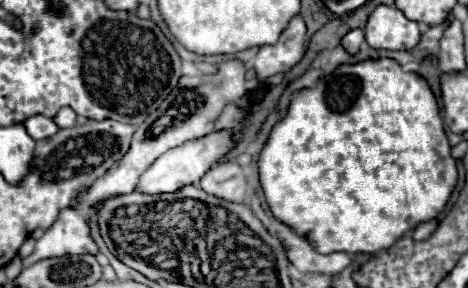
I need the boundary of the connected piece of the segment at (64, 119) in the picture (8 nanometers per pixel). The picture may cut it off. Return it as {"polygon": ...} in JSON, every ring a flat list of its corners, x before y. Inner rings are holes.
{"polygon":[[61,108,59,116,55,116,55,122,59,128,71,128,77,122,77,114,71,108]]}

